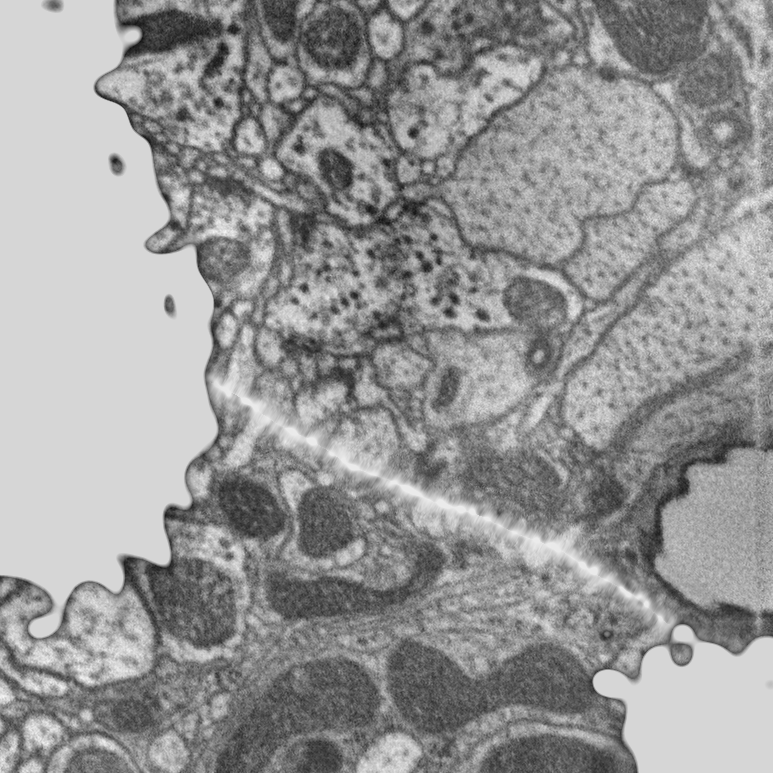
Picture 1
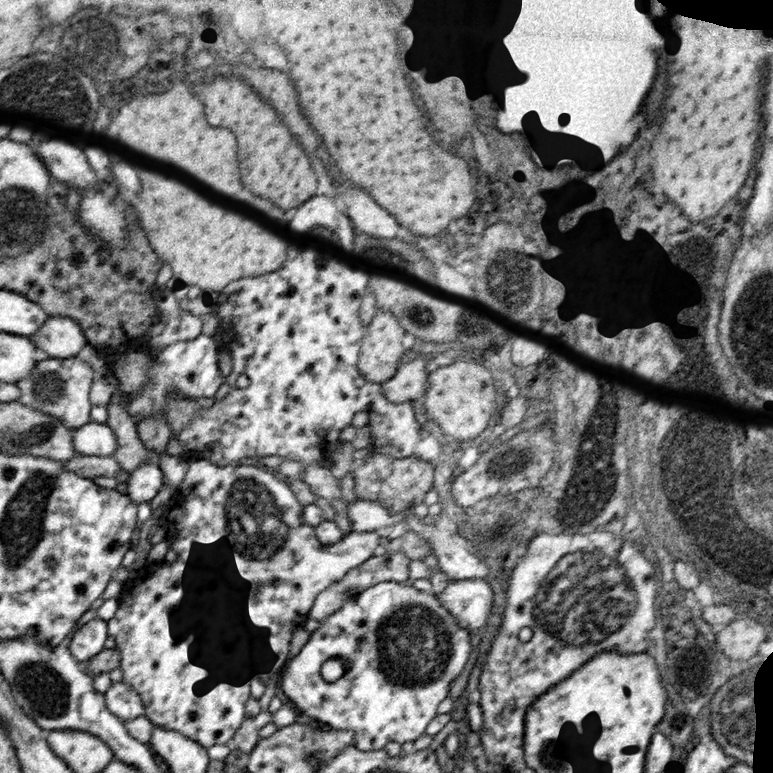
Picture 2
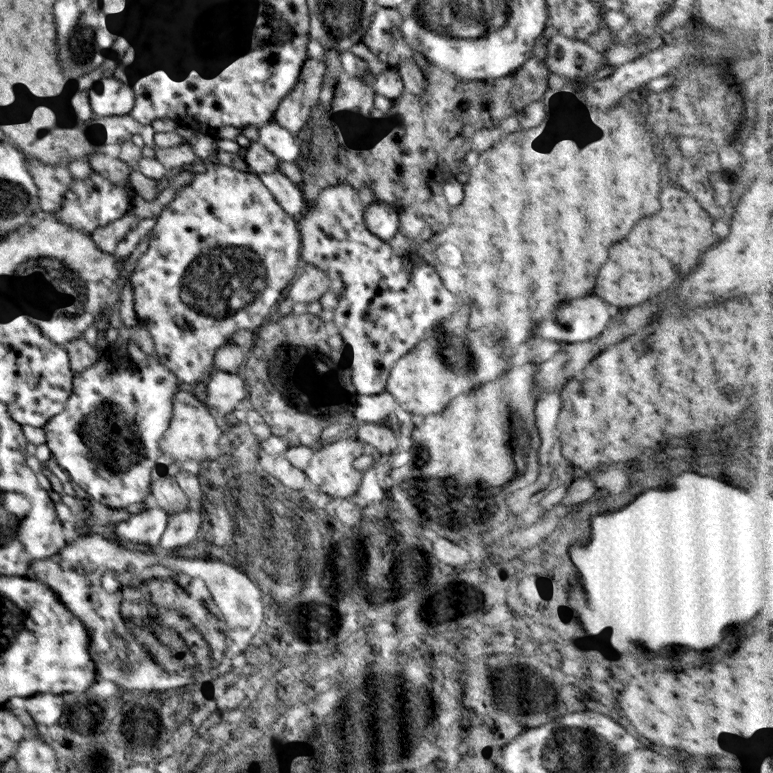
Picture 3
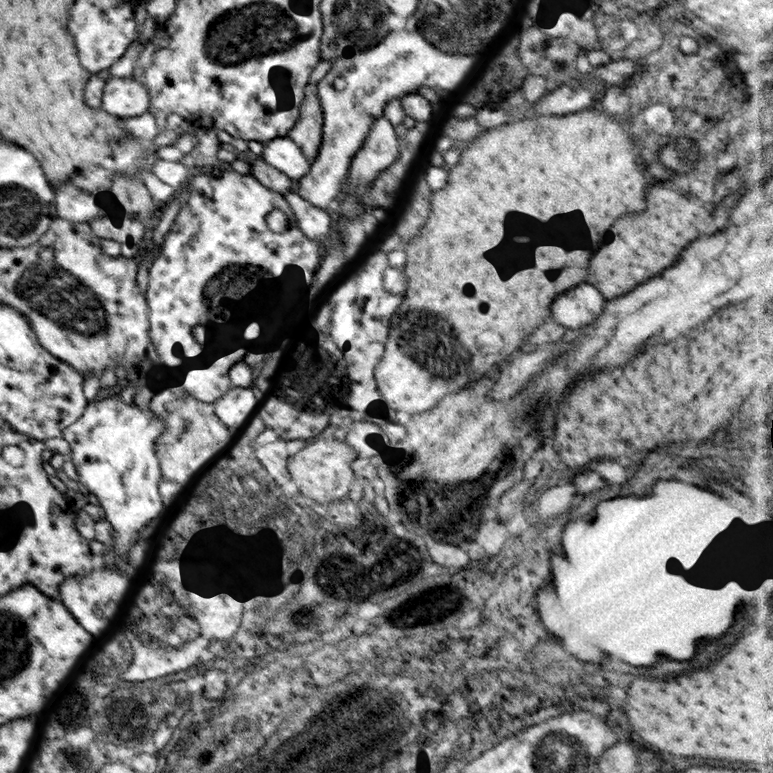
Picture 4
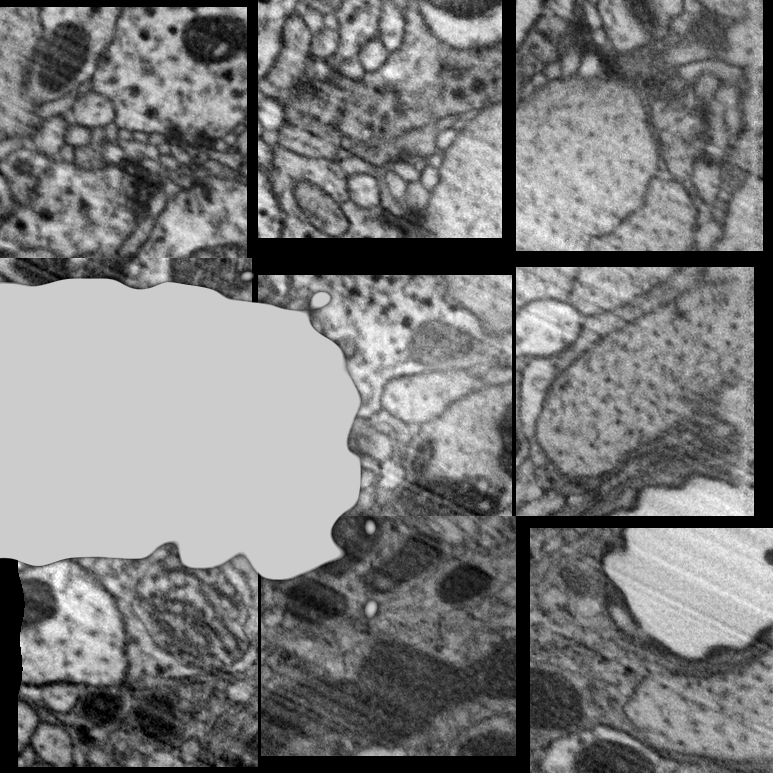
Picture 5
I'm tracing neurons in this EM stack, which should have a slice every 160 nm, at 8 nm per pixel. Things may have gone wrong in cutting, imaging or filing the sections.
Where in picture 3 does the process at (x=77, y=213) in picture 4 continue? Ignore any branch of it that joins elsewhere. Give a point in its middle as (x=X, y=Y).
(x=53, y=183)

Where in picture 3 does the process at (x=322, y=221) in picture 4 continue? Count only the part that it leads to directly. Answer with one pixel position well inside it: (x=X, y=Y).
(x=289, y=197)

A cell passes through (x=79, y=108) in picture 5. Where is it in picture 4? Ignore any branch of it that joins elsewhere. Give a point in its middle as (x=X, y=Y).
(x=125, y=97)

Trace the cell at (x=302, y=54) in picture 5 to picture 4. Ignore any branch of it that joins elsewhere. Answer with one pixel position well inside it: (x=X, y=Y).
(x=307, y=132)

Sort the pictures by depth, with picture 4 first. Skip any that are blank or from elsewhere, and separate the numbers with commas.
4, 3, 5, 2, 1

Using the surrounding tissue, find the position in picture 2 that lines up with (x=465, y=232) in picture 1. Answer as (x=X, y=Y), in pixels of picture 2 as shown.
(x=253, y=266)

